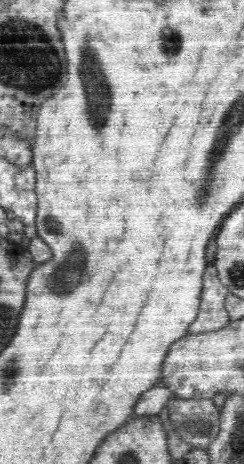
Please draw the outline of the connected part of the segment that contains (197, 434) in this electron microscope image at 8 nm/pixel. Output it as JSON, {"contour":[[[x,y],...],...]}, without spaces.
{"contour":[[[174,397],[165,409],[175,432],[191,447],[207,448],[217,438],[219,410],[211,399]]]}

